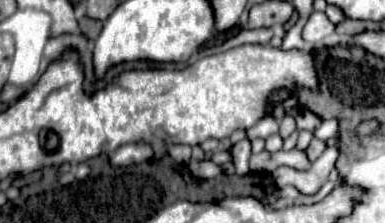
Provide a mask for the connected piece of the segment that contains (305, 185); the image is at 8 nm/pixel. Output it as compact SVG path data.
M336 145L326 147L326 151L310 165L306 171L292 171L290 167L278 167L272 177L276 185L294 185L304 195L316 195L322 185L328 181L330 171L334 169L334 163L340 155L340 149Z

